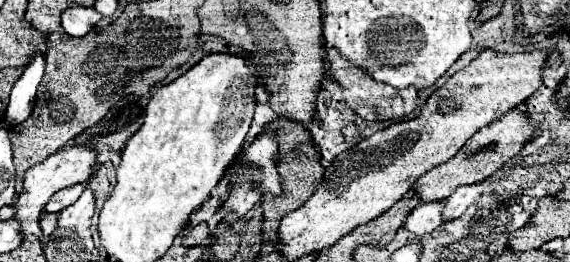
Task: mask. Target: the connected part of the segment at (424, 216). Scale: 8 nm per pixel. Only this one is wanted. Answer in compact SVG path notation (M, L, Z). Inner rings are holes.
M430 201L430 203L418 205L418 209L410 213L404 229L410 229L416 235L432 233L436 227L448 223L448 219L444 219L442 215L442 209L444 209L444 201Z

